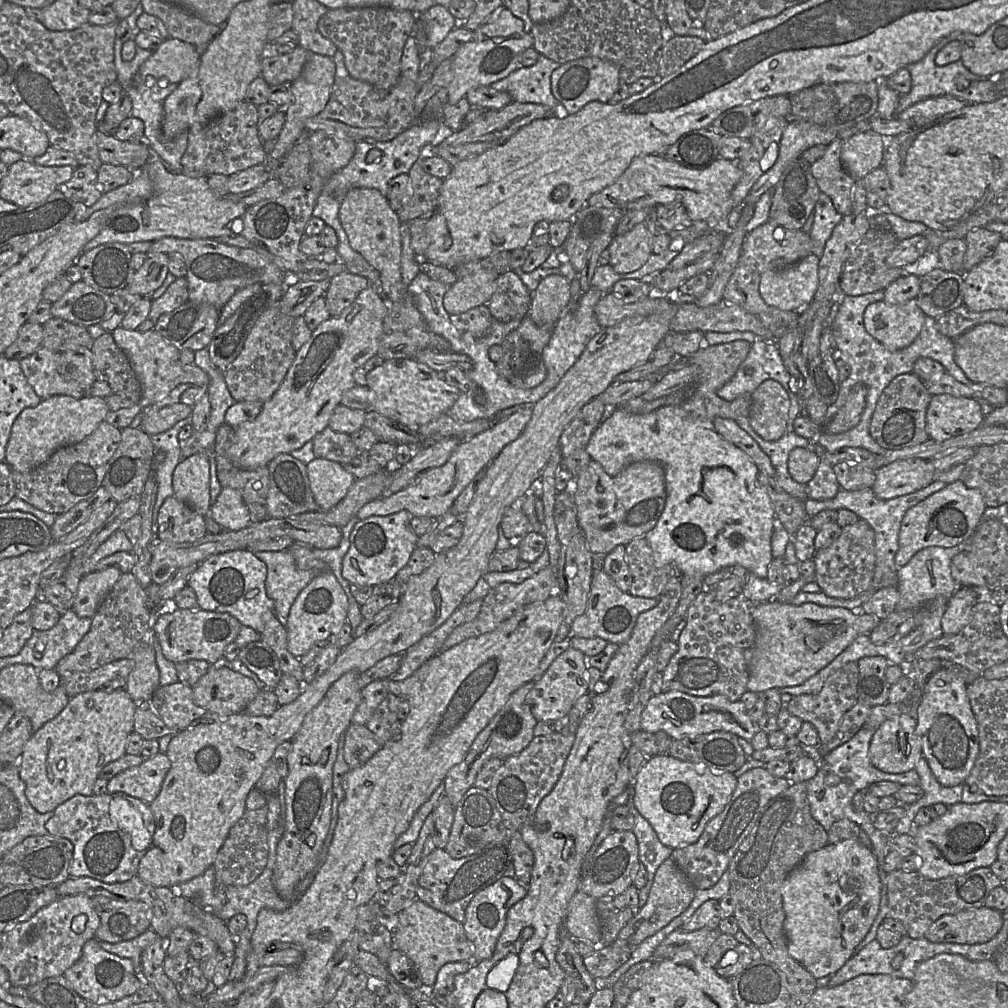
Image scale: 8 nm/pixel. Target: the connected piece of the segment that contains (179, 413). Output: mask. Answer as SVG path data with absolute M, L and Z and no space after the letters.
M182 403L166 406L158 411L143 408L144 416L139 429L149 436L163 433L178 421L192 415L193 408Z

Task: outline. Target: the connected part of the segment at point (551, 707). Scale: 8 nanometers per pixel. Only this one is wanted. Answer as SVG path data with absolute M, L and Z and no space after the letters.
M573 647L564 651L551 663L525 698L537 721L556 721L563 718L580 697L589 693L587 668L586 656Z

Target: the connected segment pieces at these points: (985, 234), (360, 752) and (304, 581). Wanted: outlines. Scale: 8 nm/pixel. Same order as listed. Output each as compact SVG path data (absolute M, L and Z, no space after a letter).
M986 227L976 228L965 236L967 250L963 259L962 273L965 274L985 258L991 257L1002 241L999 233Z
M351 723L345 737L344 758L351 769L366 764L382 747L366 725Z
M290 549L252 553L267 566L266 594L274 602L275 616L286 628L288 615L294 601L316 573L300 570L296 566Z

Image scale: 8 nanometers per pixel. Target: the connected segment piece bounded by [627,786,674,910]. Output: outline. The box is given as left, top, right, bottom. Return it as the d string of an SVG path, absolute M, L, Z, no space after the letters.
M632 786L627 806L635 819L635 826L632 831L638 843L639 861L645 866L647 871L647 883L639 890L638 906L640 910L646 904L657 869L664 860L671 857L674 849L660 842L650 823L639 813L633 802Z

